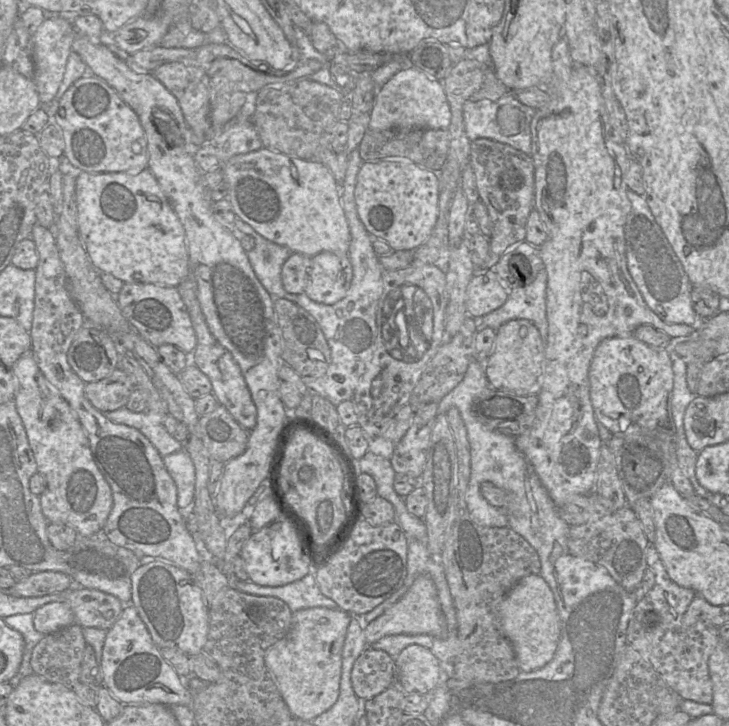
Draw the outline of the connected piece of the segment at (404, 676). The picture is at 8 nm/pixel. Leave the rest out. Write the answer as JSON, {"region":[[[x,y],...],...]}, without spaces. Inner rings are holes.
{"region":[[[409,645],[396,657],[396,680],[405,693],[427,694],[448,678],[442,663],[424,646]]]}

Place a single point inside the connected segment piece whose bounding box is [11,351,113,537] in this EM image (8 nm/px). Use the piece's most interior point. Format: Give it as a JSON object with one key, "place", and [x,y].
{"place":[77,494]}

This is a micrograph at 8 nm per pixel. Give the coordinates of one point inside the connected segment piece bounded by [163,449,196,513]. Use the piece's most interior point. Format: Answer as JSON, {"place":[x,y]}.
{"place":[179,465]}

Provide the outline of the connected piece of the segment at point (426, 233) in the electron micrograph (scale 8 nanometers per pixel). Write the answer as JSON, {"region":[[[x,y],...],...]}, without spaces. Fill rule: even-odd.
{"region":[[[401,157],[364,161],[354,190],[358,217],[366,231],[386,241],[392,250],[415,250],[429,238],[438,219],[439,195],[437,173]]]}

